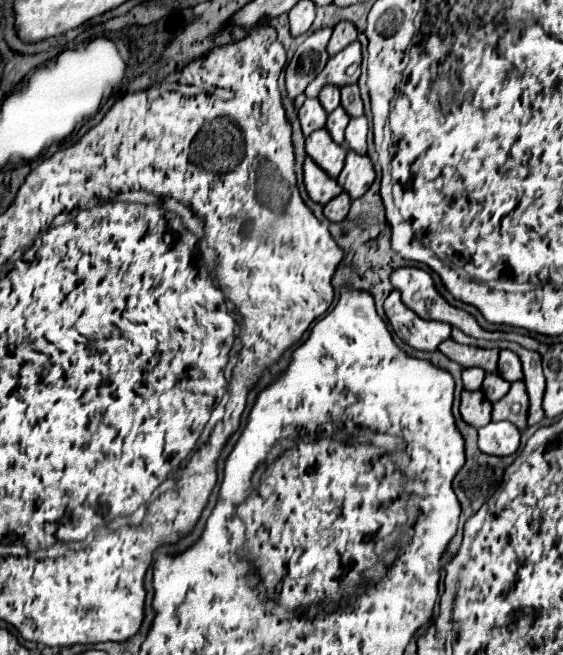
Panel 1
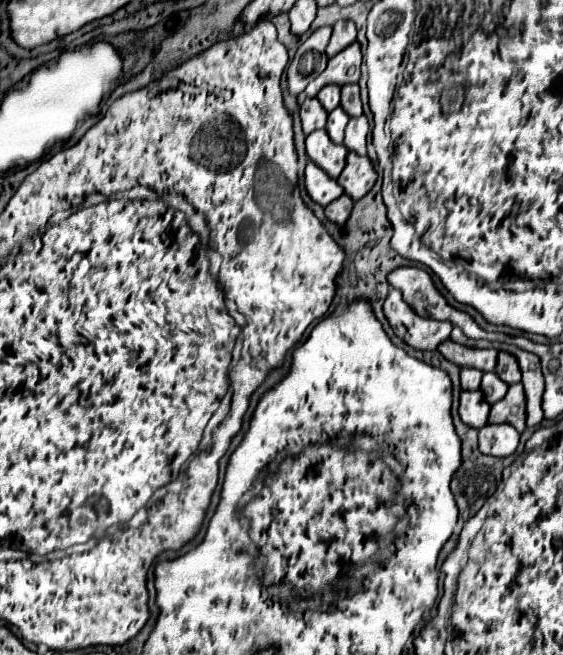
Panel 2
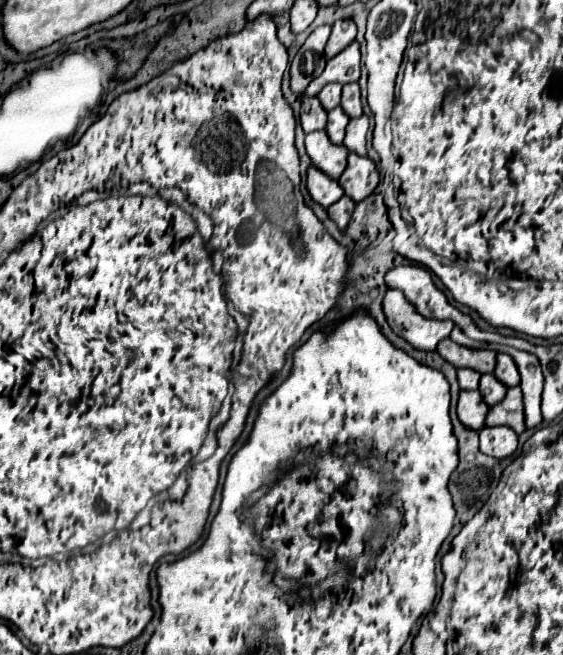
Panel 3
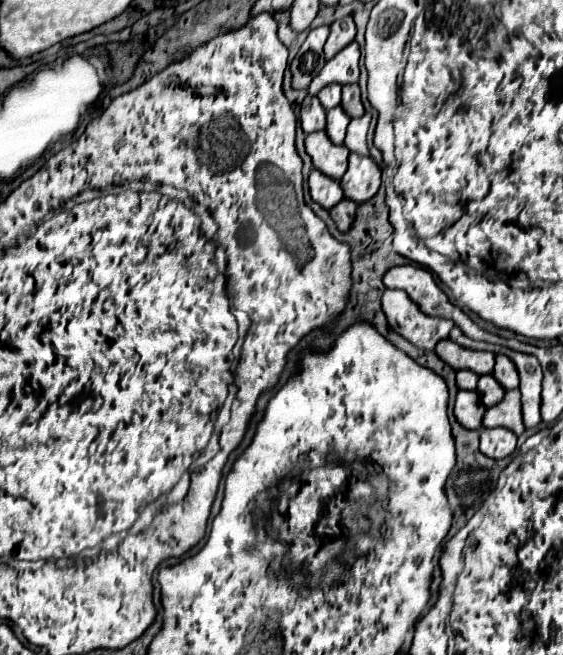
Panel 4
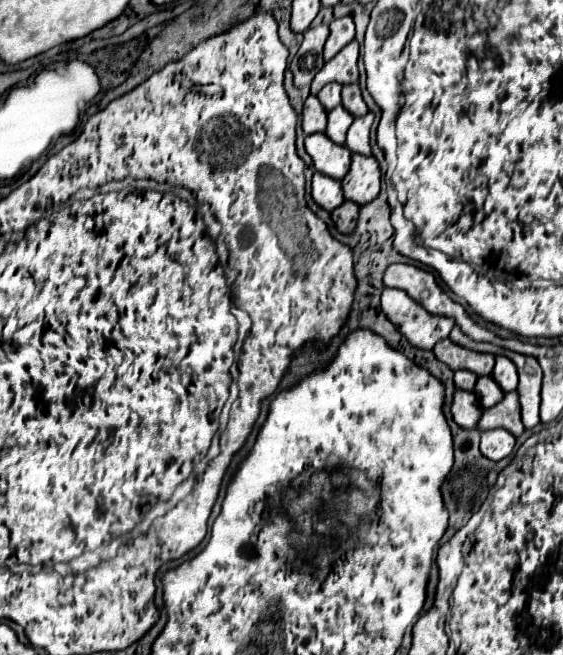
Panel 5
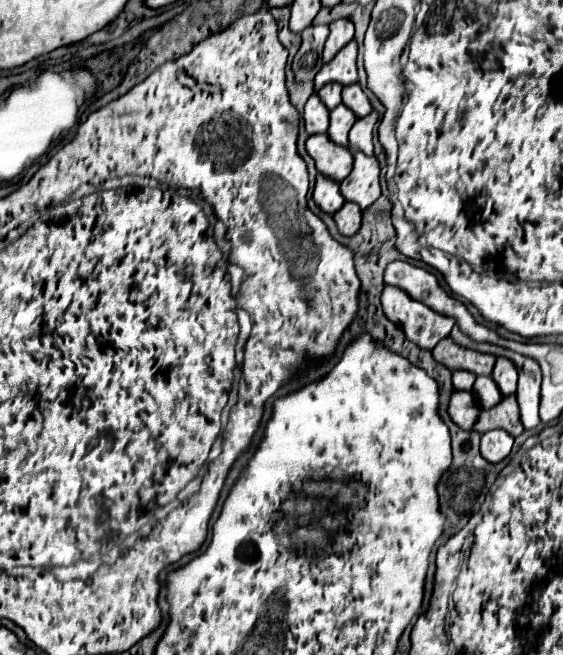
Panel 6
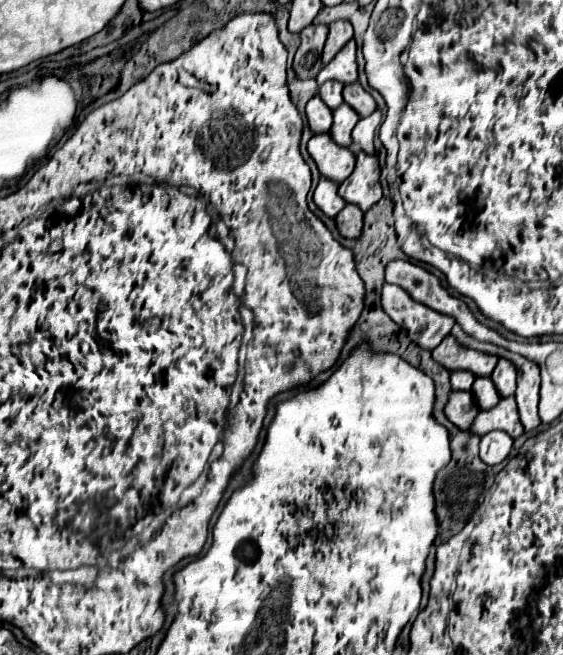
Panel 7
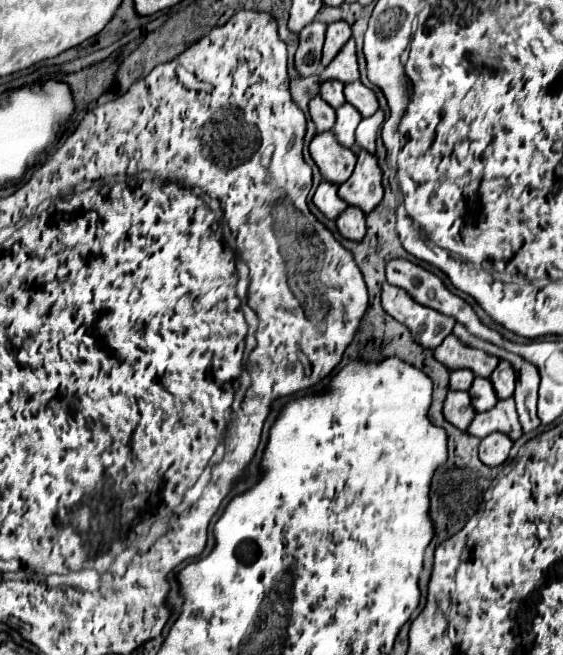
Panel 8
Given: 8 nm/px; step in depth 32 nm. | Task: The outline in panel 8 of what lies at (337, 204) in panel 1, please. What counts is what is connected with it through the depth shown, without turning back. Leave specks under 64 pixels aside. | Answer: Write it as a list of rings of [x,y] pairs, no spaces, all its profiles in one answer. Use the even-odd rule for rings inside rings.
[[[348,206],[336,220],[338,232],[348,240],[362,240],[364,236],[364,212],[356,206]]]

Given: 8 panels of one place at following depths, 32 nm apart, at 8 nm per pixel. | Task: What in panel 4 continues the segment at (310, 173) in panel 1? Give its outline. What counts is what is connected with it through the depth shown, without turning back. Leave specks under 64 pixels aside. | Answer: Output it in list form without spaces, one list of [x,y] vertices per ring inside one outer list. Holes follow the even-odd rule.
[[[316,168],[310,170],[308,186],[310,186],[312,200],[318,202],[326,210],[330,210],[334,204],[338,204],[344,198],[344,192],[340,188],[340,182],[334,180],[334,178],[328,178],[326,174],[322,174]]]

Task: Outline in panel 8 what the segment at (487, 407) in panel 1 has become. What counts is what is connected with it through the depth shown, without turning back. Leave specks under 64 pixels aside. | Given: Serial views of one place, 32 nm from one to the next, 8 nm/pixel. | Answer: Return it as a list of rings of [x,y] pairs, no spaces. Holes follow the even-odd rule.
[[[448,392],[444,402],[444,416],[460,430],[468,430],[470,422],[476,416],[476,408],[472,406],[472,398],[468,392]]]

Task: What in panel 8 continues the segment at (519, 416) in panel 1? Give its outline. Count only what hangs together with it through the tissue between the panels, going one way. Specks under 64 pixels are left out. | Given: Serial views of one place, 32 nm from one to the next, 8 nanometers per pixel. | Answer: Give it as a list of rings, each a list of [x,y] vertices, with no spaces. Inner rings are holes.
[[[512,398],[500,400],[492,410],[476,414],[472,424],[468,426],[468,434],[476,434],[476,438],[484,438],[490,432],[504,432],[512,440],[518,440],[522,436],[522,426],[518,422],[516,404]]]

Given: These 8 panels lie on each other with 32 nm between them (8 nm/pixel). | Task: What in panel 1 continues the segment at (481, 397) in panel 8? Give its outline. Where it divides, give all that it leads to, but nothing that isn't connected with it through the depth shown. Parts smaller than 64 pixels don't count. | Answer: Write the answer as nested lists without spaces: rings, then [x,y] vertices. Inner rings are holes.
[[[496,372],[486,374],[484,384],[482,384],[482,392],[484,392],[484,396],[488,396],[490,402],[500,400],[508,390],[510,390],[510,382],[506,382],[500,374],[496,374]]]

